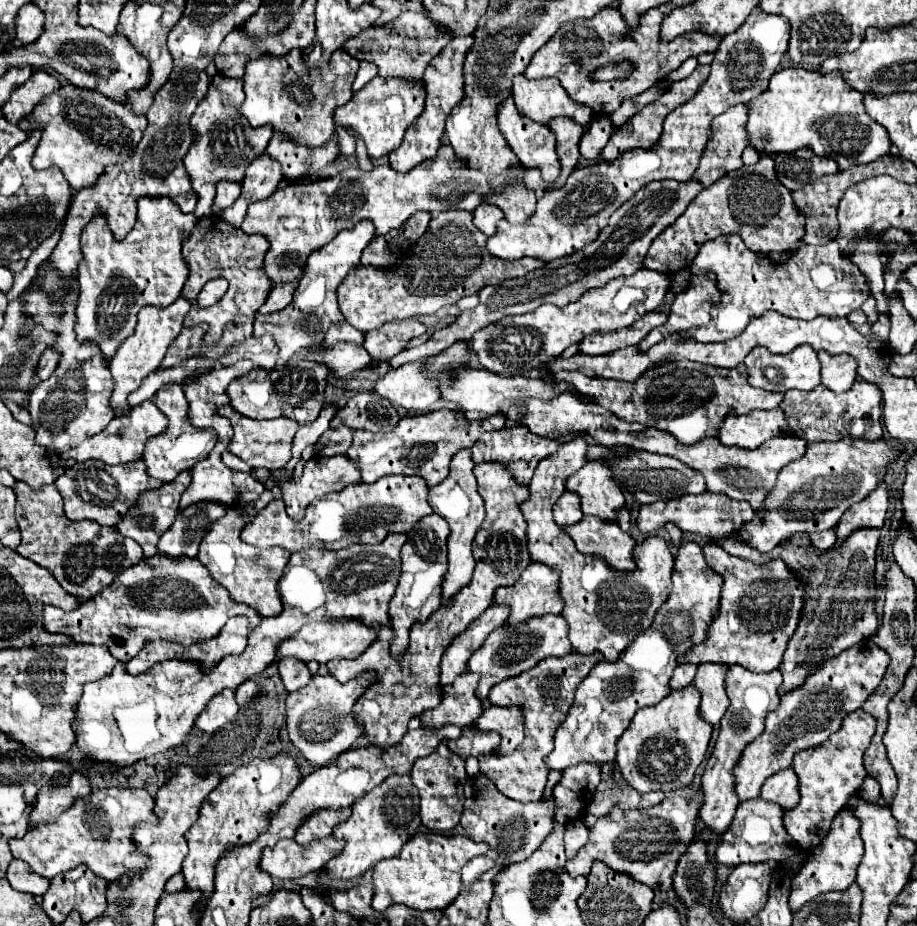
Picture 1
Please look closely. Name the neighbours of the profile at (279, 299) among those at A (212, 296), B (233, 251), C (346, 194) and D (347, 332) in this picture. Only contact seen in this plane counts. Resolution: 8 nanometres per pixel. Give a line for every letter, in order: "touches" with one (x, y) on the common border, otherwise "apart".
A: apart
B: touches (266, 299)
C: touches (285, 281)
D: apart

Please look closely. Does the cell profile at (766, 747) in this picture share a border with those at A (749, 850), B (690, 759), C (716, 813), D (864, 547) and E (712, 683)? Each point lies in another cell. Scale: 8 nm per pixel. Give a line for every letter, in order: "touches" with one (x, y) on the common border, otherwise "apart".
A: touches (750, 798)
B: apart
C: touches (747, 745)
D: touches (821, 661)
E: apart

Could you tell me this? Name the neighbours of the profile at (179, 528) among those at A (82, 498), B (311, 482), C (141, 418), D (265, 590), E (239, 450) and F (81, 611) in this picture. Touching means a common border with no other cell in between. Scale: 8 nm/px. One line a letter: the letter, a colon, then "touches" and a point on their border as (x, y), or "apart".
A: apart
B: apart
C: apart
D: touches (208, 530)
E: apart
F: touches (176, 559)

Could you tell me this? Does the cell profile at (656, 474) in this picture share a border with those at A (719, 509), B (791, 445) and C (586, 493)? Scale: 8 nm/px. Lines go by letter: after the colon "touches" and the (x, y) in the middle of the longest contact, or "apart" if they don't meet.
A: touches (674, 497)
B: touches (676, 459)
C: touches (611, 471)

